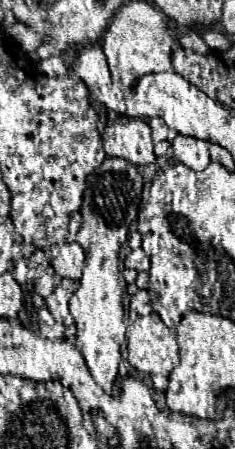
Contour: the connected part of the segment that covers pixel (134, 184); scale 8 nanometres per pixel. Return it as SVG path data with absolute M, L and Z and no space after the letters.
M107 157L89 177L85 199L79 209L81 227L75 241L85 249L85 267L77 289L69 299L69 311L75 319L75 345L81 349L91 377L109 393L117 393L121 343L125 339L122 294L119 285L119 247L129 237L129 225L139 213L143 179L139 169L121 159Z

